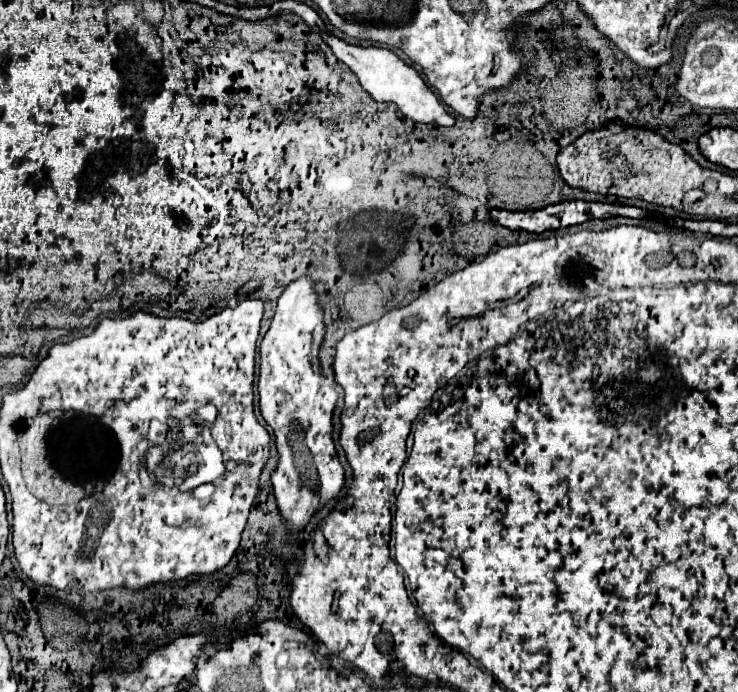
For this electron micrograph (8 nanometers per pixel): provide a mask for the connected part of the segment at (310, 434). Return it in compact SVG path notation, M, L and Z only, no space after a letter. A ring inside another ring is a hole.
M304 276L292 282L280 296L274 320L270 330L260 344L260 376L258 376L258 394L260 394L260 414L274 432L274 442L278 450L278 464L272 472L274 496L280 508L286 526L294 532L304 528L314 512L336 498L344 486L344 468L336 456L332 442L332 412L338 400L336 384L326 380L320 370L318 350L324 338L324 314L318 306L318 296L314 292L314 282Z

